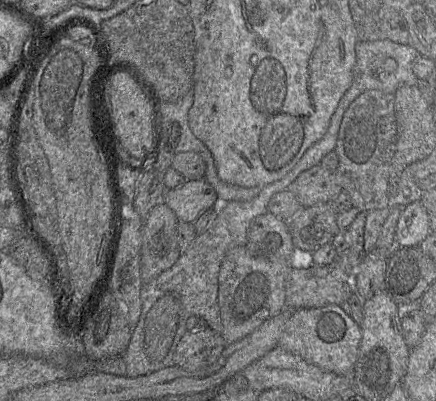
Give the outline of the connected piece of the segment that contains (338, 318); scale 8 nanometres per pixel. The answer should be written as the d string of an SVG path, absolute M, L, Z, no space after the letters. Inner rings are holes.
M339 305L293 310L278 346L337 375L350 375L358 357L361 330Z

